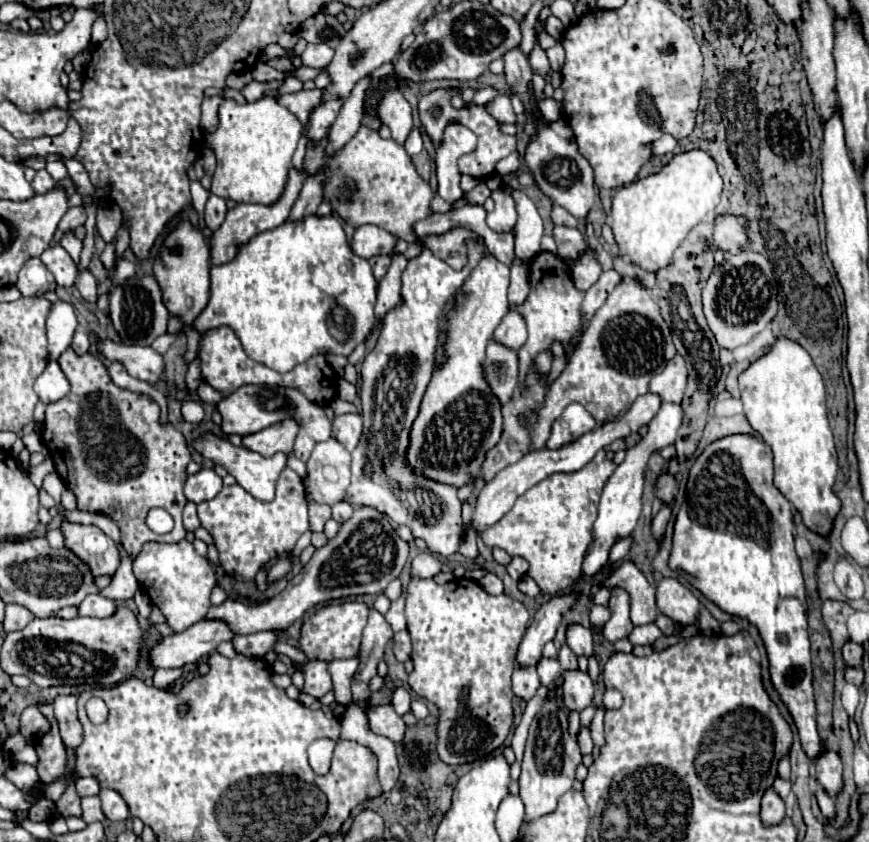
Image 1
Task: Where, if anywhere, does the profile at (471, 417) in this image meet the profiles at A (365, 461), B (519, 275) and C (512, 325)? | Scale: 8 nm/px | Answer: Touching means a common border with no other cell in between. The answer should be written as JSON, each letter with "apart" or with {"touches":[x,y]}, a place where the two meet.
{"A":{"touches":[408,442]},"B":{"touches":[508,287]},"C":{"touches":[500,321]}}

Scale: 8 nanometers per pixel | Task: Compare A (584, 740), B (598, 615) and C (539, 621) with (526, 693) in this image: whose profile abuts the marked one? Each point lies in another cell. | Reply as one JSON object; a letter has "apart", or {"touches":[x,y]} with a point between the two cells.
{"A":"apart","B":"apart","C":{"touches":[525,667]}}

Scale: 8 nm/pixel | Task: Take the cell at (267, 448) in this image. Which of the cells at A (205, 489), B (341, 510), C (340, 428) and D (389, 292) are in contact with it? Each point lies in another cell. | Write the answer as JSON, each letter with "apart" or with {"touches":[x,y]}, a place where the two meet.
{"A":"apart","B":"apart","C":"apart","D":"apart"}

